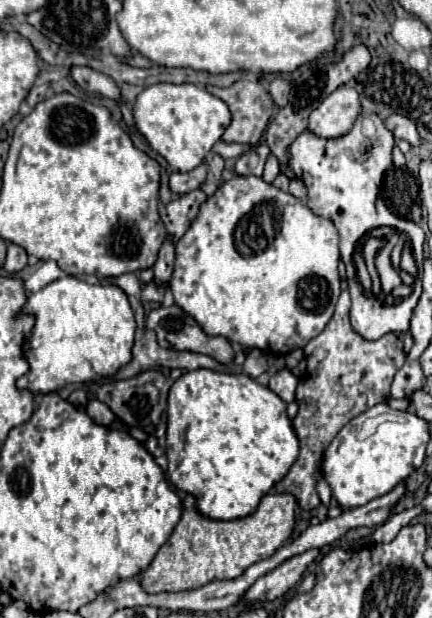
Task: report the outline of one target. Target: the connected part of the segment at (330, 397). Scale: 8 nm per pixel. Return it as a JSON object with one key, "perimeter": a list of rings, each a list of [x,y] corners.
{"perimeter":[[[344,289],[336,305],[334,317],[330,319],[326,329],[304,347],[308,367],[296,391],[296,401],[300,409],[292,421],[296,435],[300,439],[300,457],[290,467],[286,477],[276,485],[276,491],[294,493],[300,507],[306,511],[320,505],[316,483],[322,471],[324,449],[352,417],[364,413],[364,409],[370,409],[376,403],[388,403],[392,409],[402,411],[410,409],[410,401],[406,397],[404,399],[390,397],[390,383],[396,371],[406,361],[402,335],[388,333],[376,341],[368,341],[350,327],[348,311],[350,311],[350,293],[348,289]]]}

